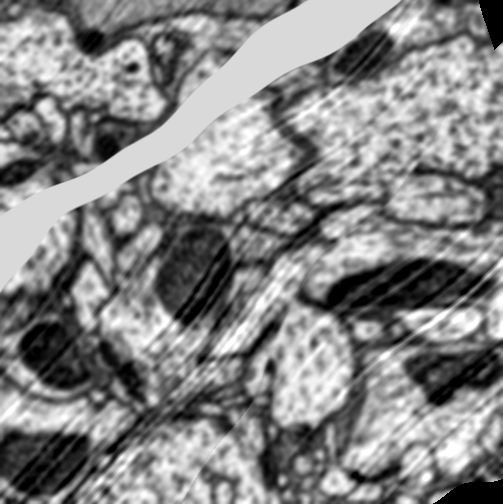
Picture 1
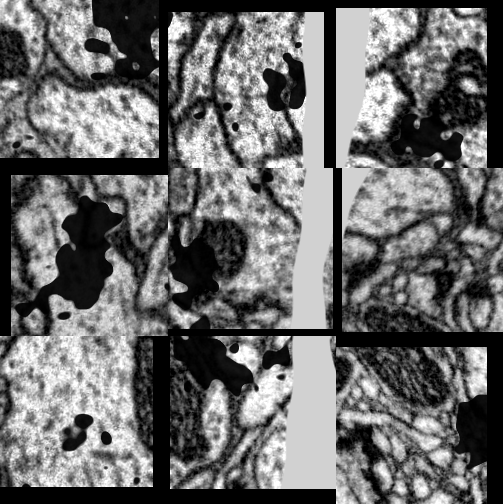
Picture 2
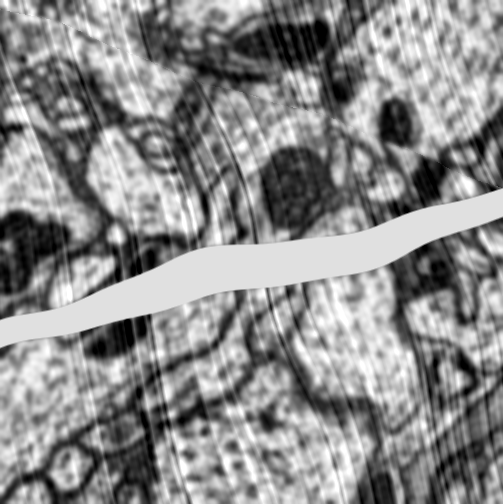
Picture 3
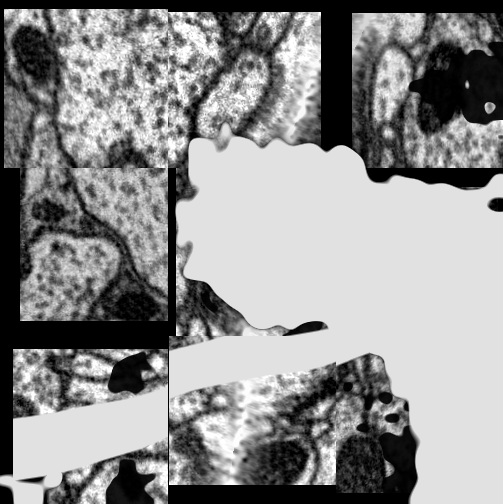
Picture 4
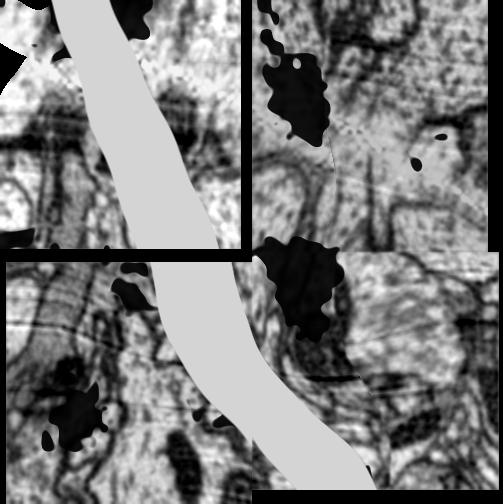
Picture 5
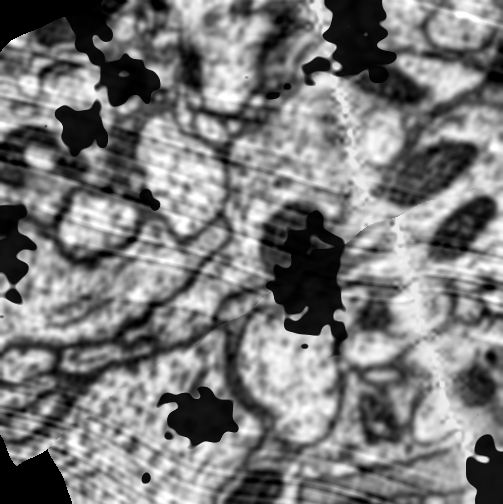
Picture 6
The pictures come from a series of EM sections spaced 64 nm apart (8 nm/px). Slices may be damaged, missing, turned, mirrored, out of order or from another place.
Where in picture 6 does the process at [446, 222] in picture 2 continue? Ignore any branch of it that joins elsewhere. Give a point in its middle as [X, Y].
[185, 113]

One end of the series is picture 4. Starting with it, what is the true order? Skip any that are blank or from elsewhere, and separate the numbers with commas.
4, 1, 3, 6, 5, 2

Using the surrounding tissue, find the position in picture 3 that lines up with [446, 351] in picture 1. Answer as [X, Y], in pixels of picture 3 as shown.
[50, 263]

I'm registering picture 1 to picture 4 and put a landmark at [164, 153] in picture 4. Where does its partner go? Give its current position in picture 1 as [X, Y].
[316, 177]

